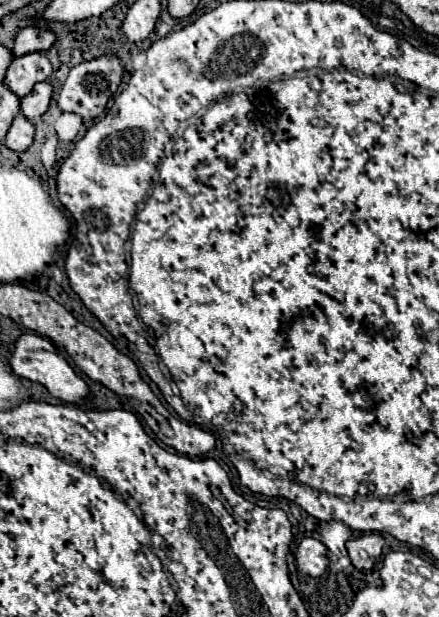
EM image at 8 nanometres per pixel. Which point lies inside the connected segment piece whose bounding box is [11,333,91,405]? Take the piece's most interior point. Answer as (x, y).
(35, 358)

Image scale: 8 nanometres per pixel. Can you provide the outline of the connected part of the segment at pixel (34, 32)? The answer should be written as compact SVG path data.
M25 27L19 31L13 43L13 57L21 57L27 53L37 53L37 51L47 51L55 43L55 33L45 29L45 27Z

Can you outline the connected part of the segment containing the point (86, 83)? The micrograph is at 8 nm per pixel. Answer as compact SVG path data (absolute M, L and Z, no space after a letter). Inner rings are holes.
M103 55L99 59L83 61L83 63L75 65L69 71L69 75L67 75L67 79L61 87L61 93L59 93L59 99L57 99L59 109L69 111L69 113L77 113L77 115L81 115L83 121L97 119L99 115L103 115L107 101L117 91L117 87L121 83L121 75L123 75L123 65L113 55Z

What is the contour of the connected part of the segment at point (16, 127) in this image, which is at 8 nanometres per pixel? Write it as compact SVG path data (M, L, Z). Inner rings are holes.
M17 115L5 137L5 147L9 147L11 151L25 151L33 143L33 137L35 137L33 123L29 123L23 115Z

